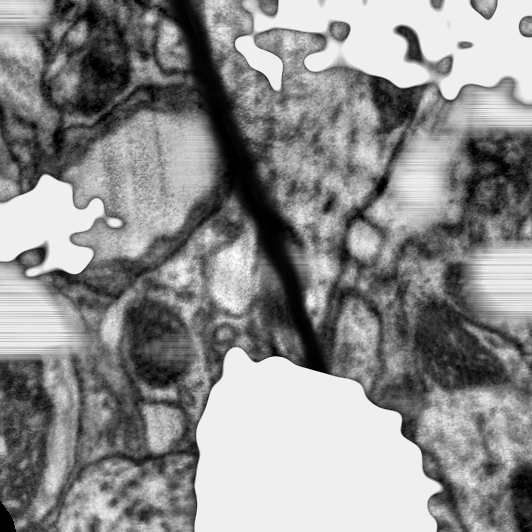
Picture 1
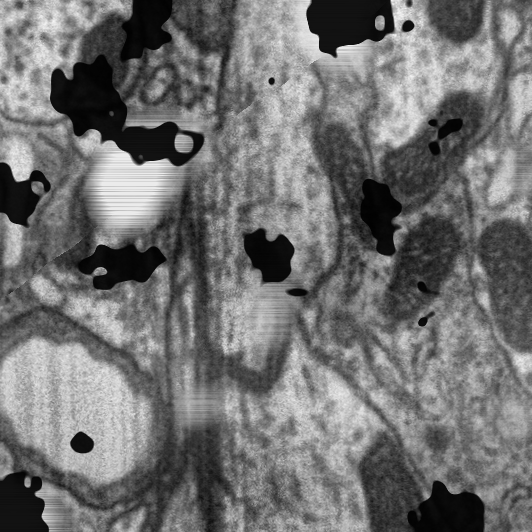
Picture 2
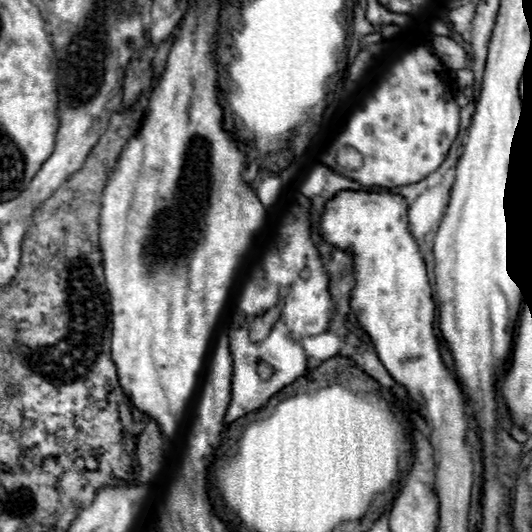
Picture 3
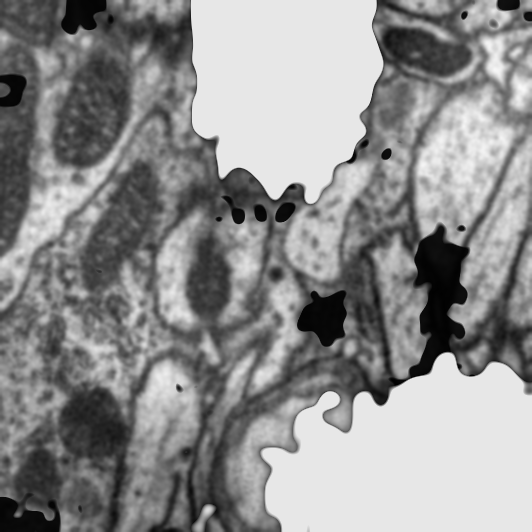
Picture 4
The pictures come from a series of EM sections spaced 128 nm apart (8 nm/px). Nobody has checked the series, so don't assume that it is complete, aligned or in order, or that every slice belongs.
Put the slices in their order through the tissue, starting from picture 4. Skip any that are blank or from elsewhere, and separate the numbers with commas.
4, 3, 2, 1

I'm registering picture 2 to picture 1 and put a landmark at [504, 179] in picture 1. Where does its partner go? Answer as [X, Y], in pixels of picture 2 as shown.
[472, 349]

